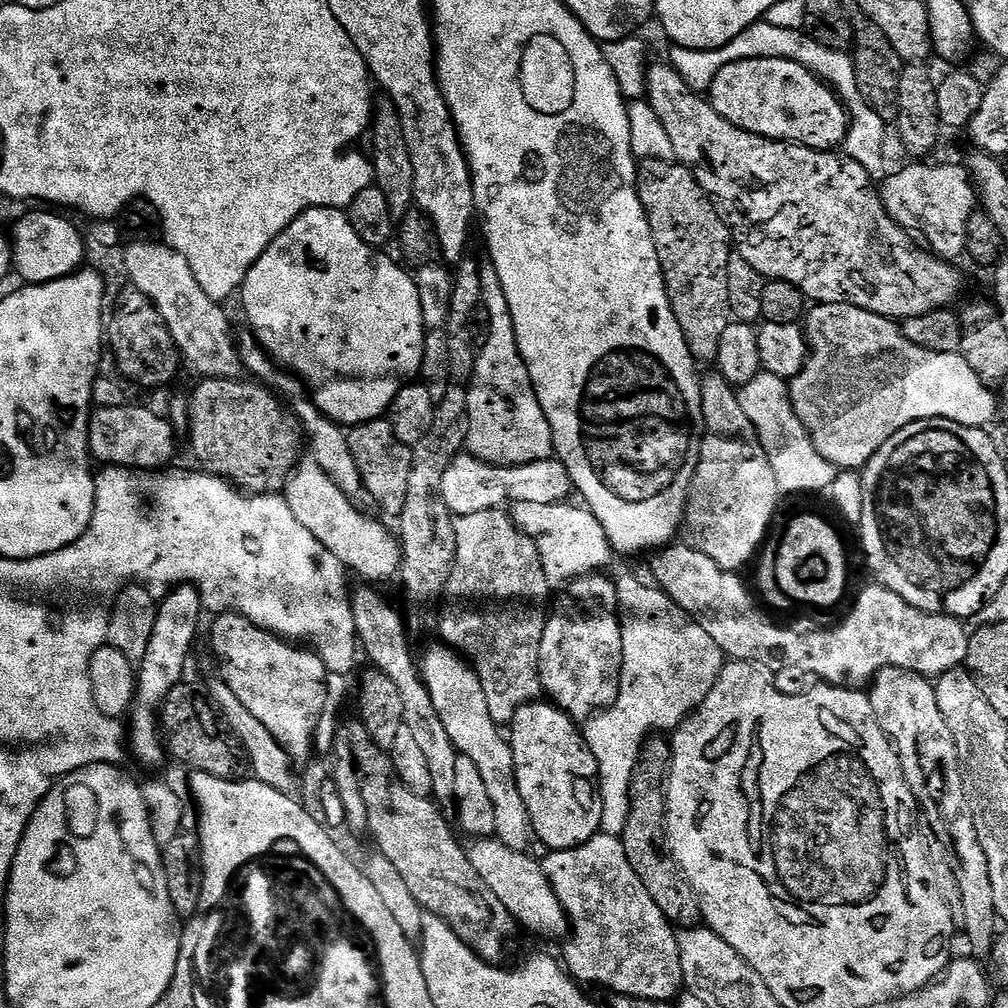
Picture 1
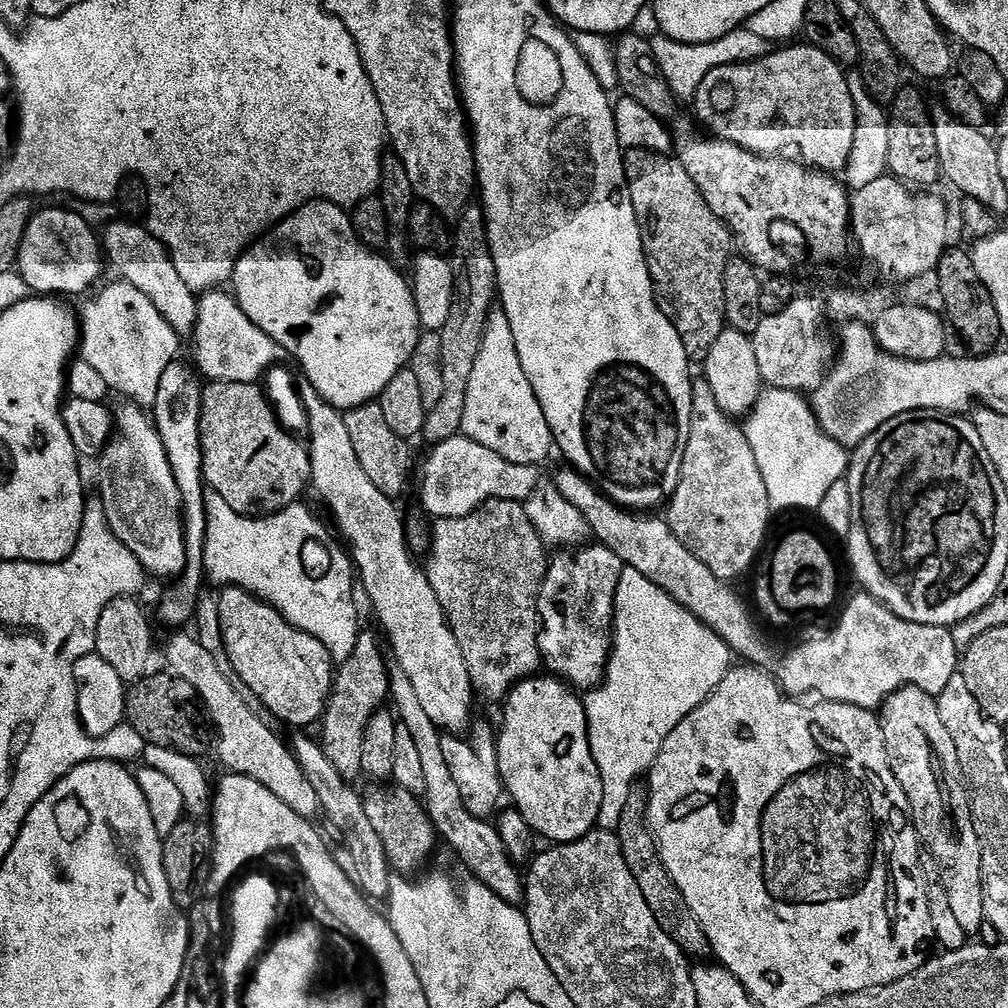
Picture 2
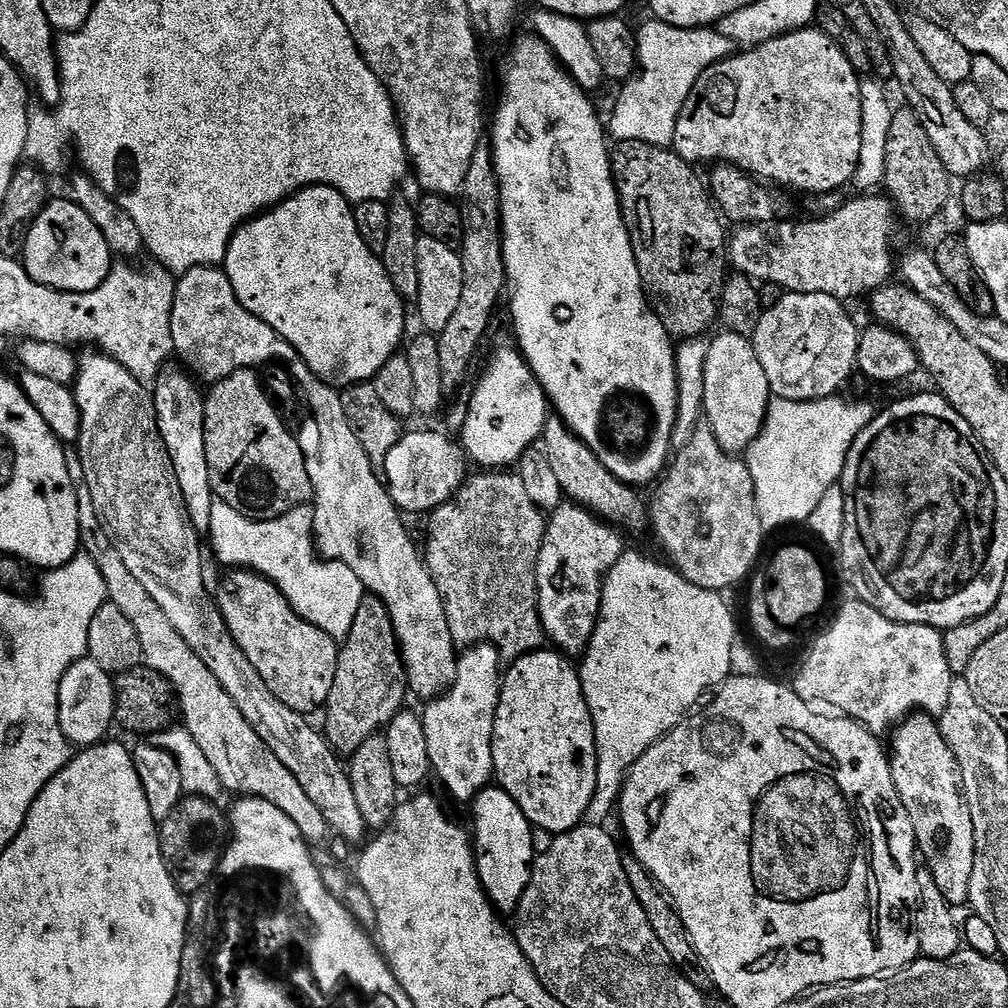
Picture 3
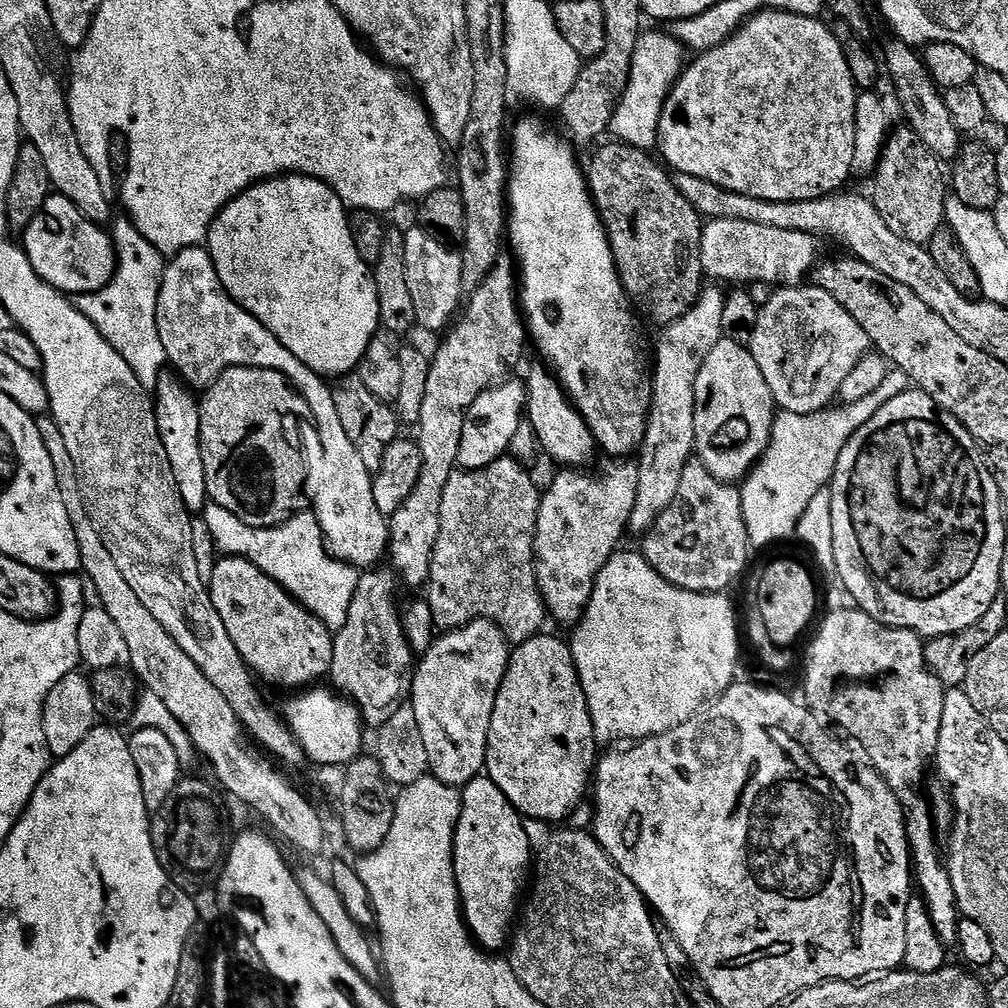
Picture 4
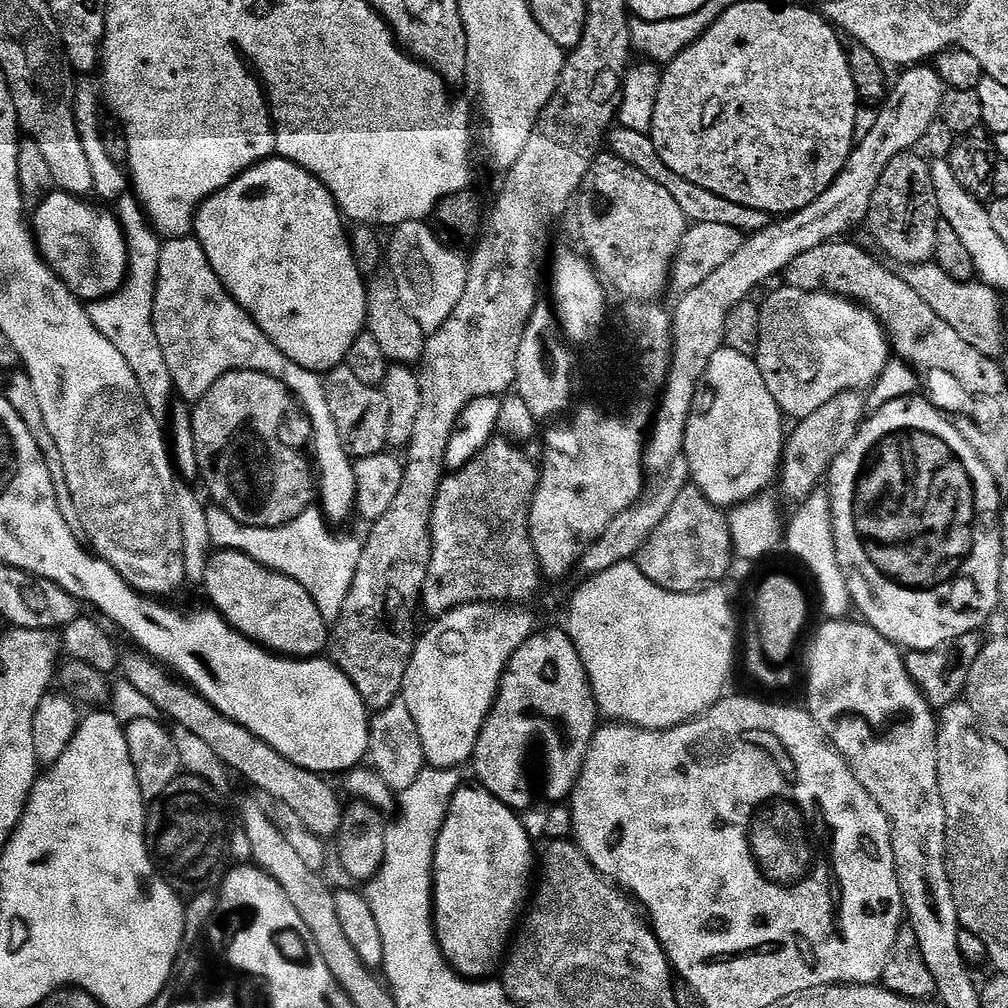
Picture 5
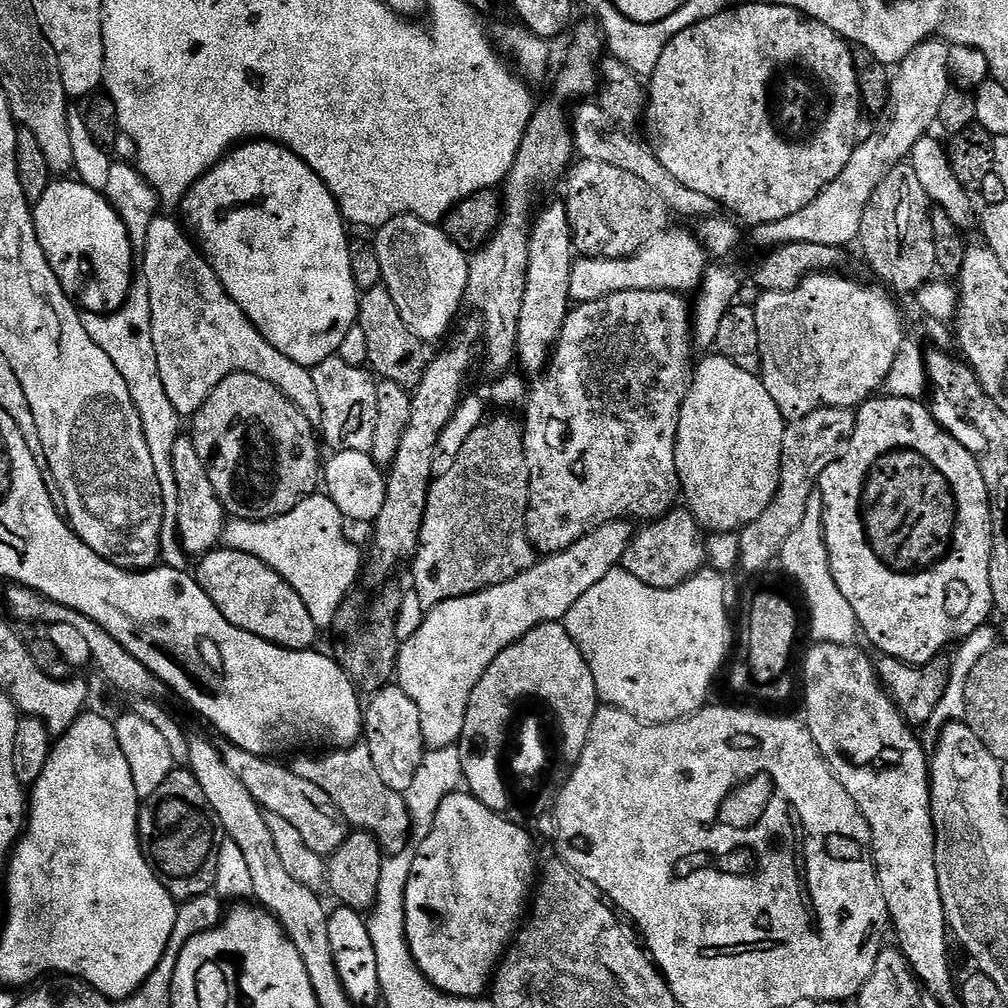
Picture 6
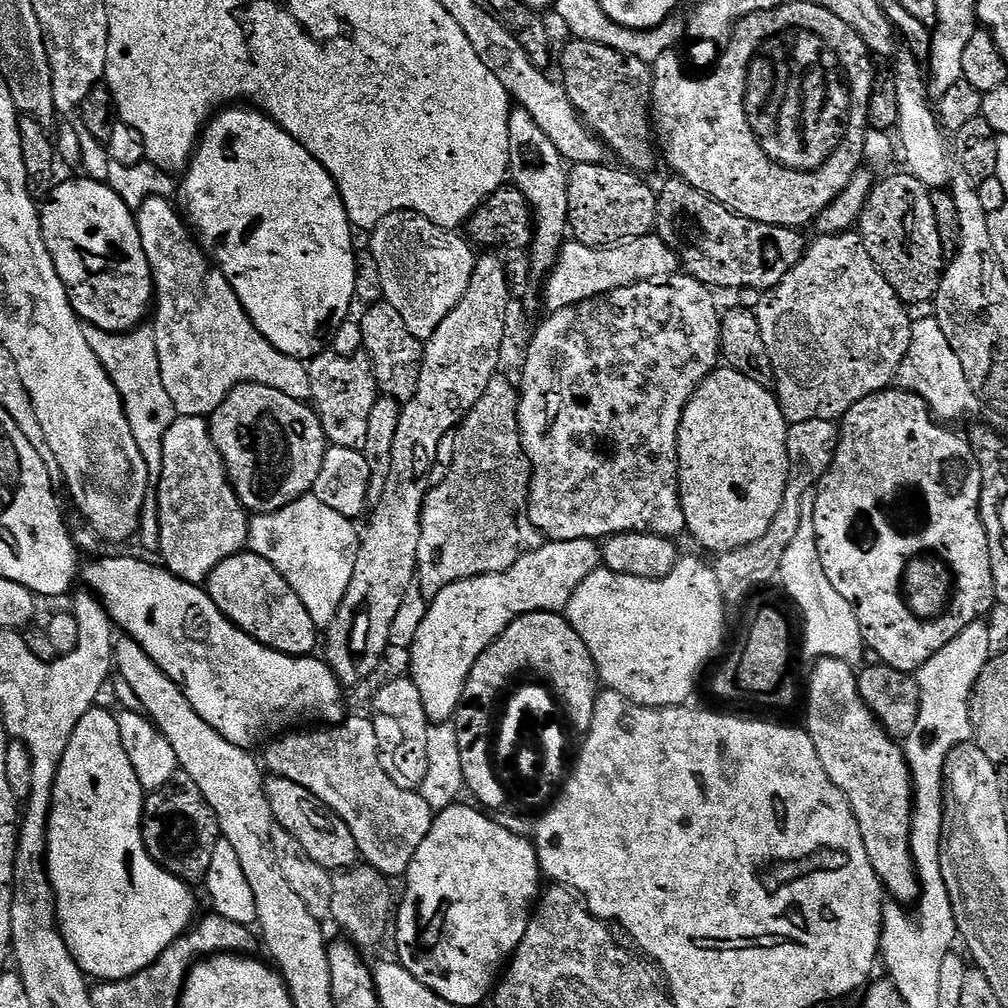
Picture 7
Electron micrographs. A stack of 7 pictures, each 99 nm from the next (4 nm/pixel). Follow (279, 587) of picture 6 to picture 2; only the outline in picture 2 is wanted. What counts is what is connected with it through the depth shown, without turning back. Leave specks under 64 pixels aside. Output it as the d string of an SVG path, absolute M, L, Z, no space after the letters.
M225 587L216 604L220 640L236 671L235 679L249 688L284 724L300 728L321 719L332 692L334 661L318 638L300 632L277 608L245 588Z

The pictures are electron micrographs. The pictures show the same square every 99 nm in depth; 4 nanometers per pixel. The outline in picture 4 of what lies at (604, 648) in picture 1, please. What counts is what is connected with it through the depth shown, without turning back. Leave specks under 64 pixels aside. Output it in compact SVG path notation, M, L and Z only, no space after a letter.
M608 462L601 472L588 472L592 470L560 470L556 477L552 480L552 485L547 489L543 489L540 498L540 509L538 510L538 522L536 523L536 581L540 587L540 596L544 599L544 606L549 617L552 616L560 624L569 624L575 626L580 623L584 617L586 606L590 602L590 594L594 590L594 582L598 578L598 574L602 570L602 566L606 566L606 562L611 556L617 552L619 542L628 532L628 523L630 522L630 514L634 510L634 502L636 501L636 491L638 490L638 474L639 467L632 462Z

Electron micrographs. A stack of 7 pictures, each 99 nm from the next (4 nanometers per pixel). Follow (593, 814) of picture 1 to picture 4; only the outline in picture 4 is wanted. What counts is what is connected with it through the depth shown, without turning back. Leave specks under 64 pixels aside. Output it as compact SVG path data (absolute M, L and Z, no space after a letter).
M548 635L535 636L511 649L508 669L490 718L484 767L486 775L525 819L558 822L583 802L587 792L589 795L598 763L598 741L572 649L565 641L563 644L558 637Z

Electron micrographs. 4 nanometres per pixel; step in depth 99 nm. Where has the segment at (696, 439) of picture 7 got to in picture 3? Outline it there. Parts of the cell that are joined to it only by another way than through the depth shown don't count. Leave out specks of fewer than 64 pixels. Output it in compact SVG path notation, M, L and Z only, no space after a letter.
M725 330L720 334L721 336L711 337L706 354L702 416L724 452L744 454L760 433L768 413L770 393L766 372L758 362L758 354L749 337Z

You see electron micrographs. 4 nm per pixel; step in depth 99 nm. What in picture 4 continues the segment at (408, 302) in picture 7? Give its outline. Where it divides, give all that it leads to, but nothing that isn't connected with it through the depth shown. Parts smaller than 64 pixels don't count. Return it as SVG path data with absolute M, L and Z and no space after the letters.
M413 226L412 229L404 232L404 249L406 250L406 282L410 285L410 298L414 298L417 325L421 329L429 328L432 332L438 331L439 328L447 329L461 307L460 296L465 295L462 286L461 253L447 244L438 242L419 226Z

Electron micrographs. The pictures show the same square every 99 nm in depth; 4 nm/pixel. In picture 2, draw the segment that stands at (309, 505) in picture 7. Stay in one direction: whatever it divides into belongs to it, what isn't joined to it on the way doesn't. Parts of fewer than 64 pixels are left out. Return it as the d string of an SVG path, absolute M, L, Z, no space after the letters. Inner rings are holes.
M214 491L207 493L205 510L208 532L202 568L207 579L219 586L245 588L265 600L298 631L321 640L337 665L344 664L354 654L354 642L362 631L352 593L354 565L351 555L332 541L319 518L304 502L291 504L275 516L240 516ZM307 556L316 556L316 568L304 561Z

